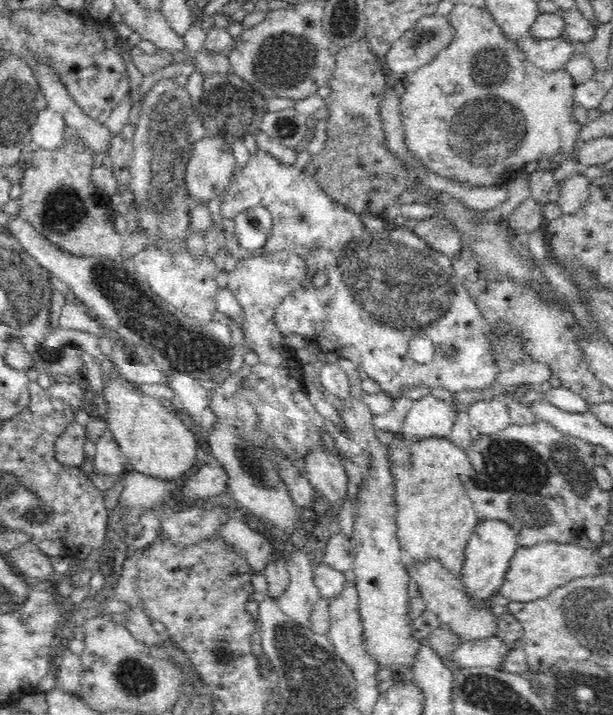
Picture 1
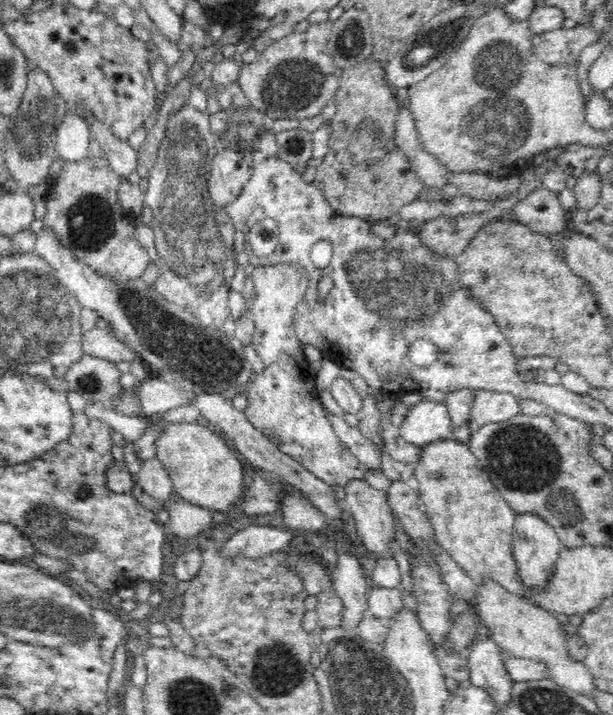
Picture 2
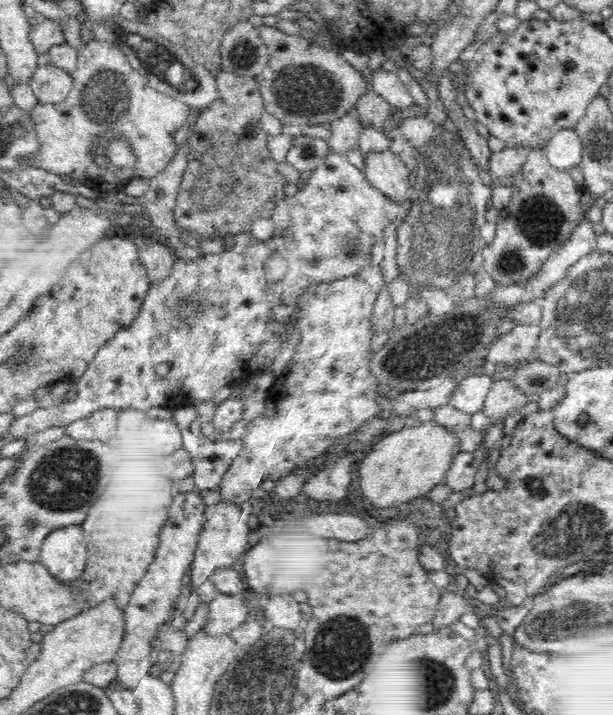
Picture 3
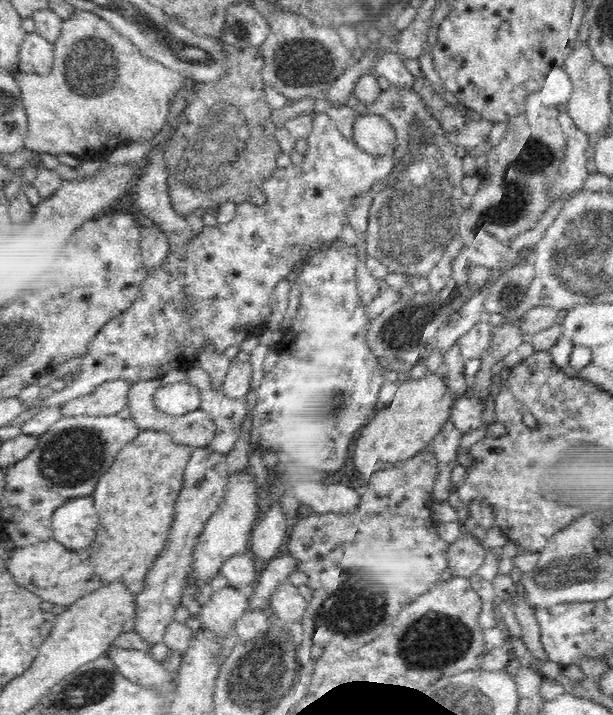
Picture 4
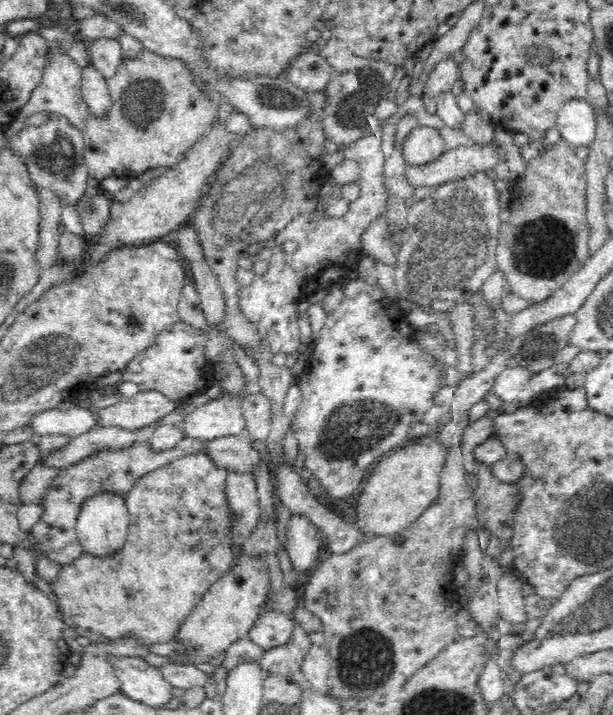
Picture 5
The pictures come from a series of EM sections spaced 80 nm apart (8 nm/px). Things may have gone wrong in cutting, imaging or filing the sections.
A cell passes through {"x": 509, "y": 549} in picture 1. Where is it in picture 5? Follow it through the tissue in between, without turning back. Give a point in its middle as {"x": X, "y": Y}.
{"x": 100, "y": 531}

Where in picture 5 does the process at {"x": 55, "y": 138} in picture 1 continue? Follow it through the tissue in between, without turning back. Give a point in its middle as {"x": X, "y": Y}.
{"x": 576, "y": 124}

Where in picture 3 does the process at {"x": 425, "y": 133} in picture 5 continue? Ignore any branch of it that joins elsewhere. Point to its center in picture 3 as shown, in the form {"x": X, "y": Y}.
{"x": 386, "y": 172}

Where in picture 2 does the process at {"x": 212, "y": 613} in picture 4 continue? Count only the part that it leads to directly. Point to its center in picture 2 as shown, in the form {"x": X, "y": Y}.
{"x": 383, "y": 603}

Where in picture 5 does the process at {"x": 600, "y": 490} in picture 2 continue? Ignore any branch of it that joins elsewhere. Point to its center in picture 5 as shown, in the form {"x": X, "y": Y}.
{"x": 114, "y": 472}

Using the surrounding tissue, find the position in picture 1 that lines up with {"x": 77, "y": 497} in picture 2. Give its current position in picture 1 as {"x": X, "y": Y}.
{"x": 29, "y": 470}

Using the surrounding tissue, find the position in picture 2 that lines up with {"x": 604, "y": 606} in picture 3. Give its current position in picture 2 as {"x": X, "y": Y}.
{"x": 18, "y": 605}

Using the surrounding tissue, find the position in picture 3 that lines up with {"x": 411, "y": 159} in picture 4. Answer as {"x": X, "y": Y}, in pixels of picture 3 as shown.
{"x": 437, "y": 183}

